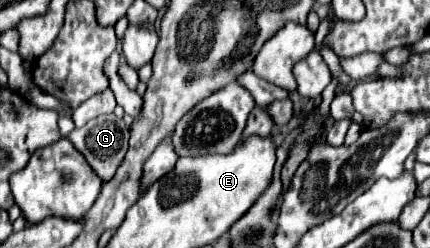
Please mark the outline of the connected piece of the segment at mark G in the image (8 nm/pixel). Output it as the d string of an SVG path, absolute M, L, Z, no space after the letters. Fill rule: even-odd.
M114 114L94 118L86 126L72 130L66 138L104 180L116 174L124 160L124 150L128 150L128 126Z

